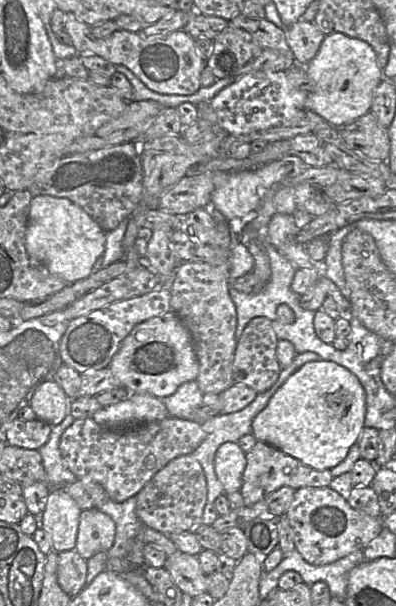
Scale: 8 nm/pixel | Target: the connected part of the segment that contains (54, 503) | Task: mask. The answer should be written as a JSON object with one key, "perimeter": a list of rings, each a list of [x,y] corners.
{"perimeter":[[[51,489],[42,514],[41,528],[48,535],[52,550],[73,550],[76,545],[82,509],[63,489]]]}

